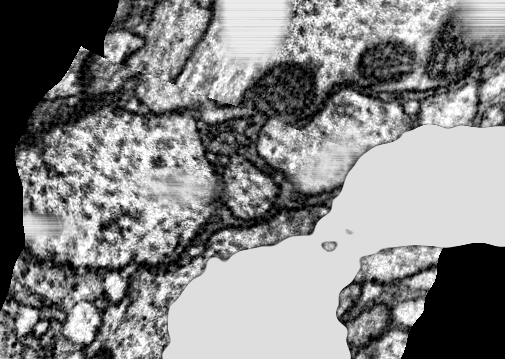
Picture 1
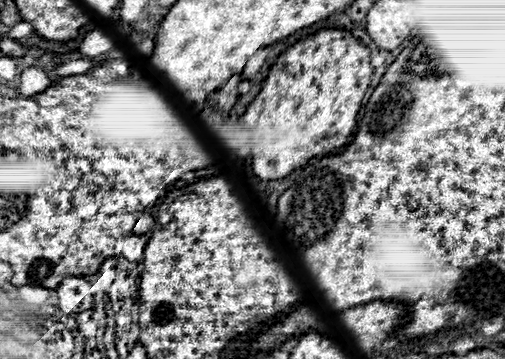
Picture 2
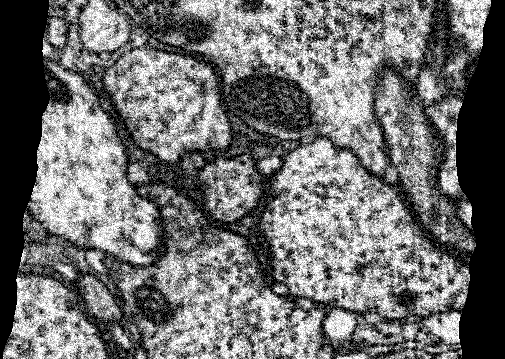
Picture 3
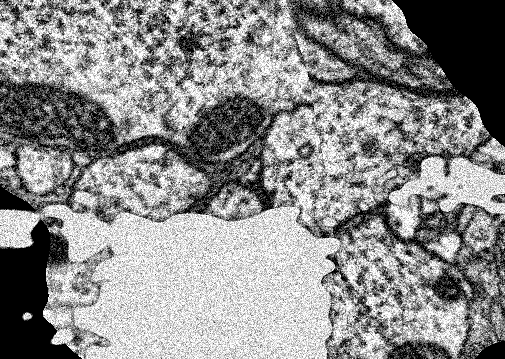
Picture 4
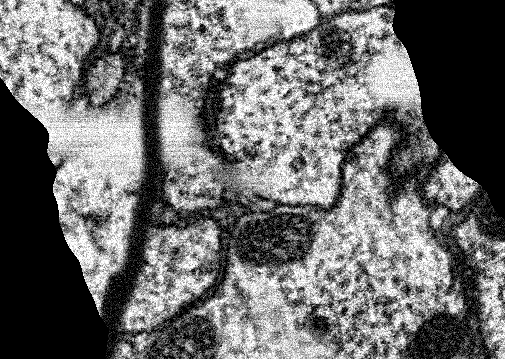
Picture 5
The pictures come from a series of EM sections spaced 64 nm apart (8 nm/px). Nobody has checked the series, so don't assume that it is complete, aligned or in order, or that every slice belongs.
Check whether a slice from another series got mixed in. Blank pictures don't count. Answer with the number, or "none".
none

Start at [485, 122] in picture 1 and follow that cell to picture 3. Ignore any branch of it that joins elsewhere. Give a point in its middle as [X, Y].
[57, 34]

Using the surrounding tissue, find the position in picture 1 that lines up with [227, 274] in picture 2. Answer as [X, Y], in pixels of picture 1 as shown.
[101, 176]

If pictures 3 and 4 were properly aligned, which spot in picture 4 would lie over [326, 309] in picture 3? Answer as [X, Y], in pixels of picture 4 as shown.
[381, 211]

